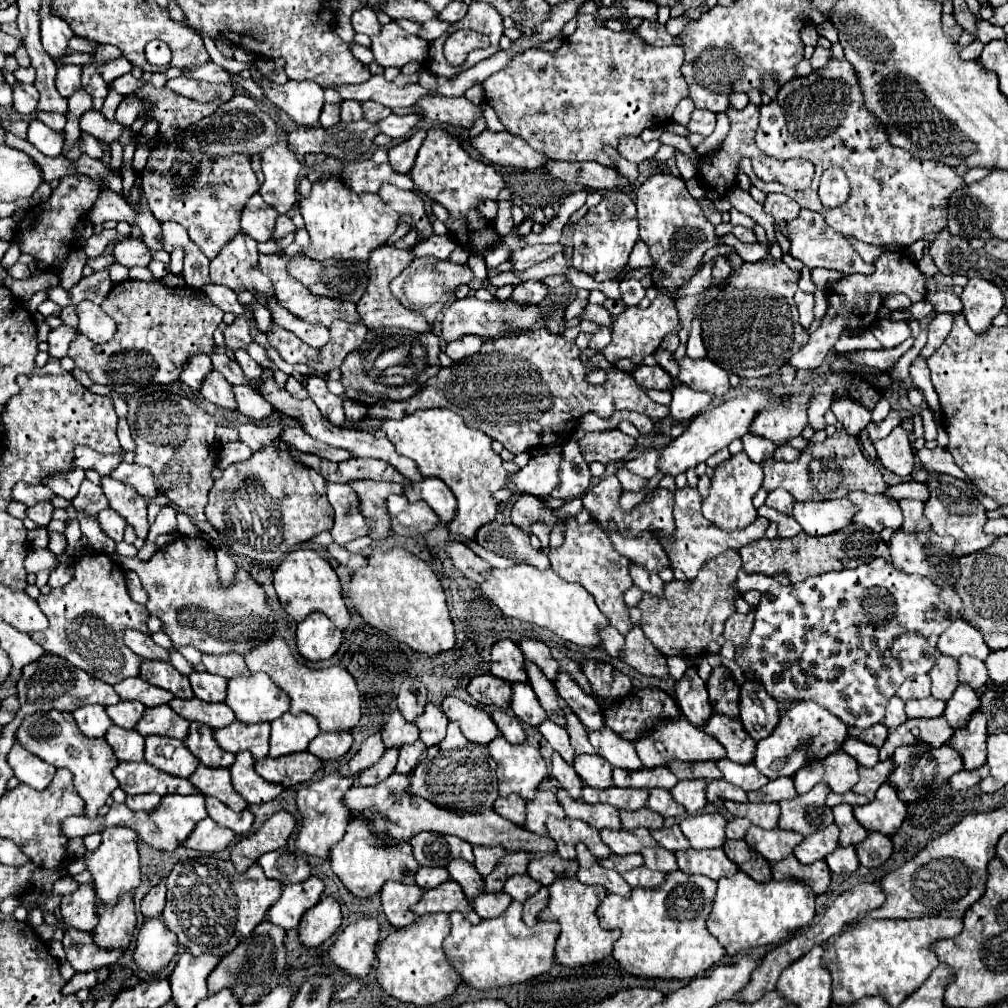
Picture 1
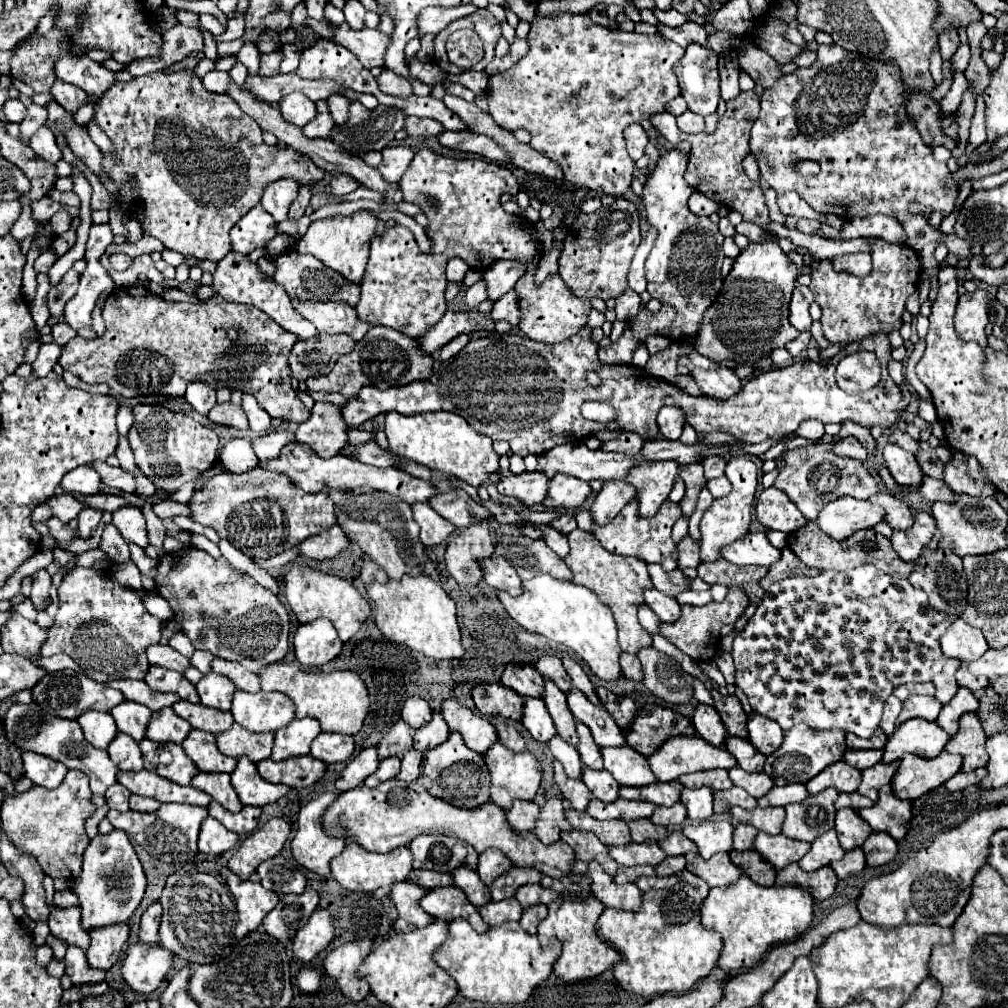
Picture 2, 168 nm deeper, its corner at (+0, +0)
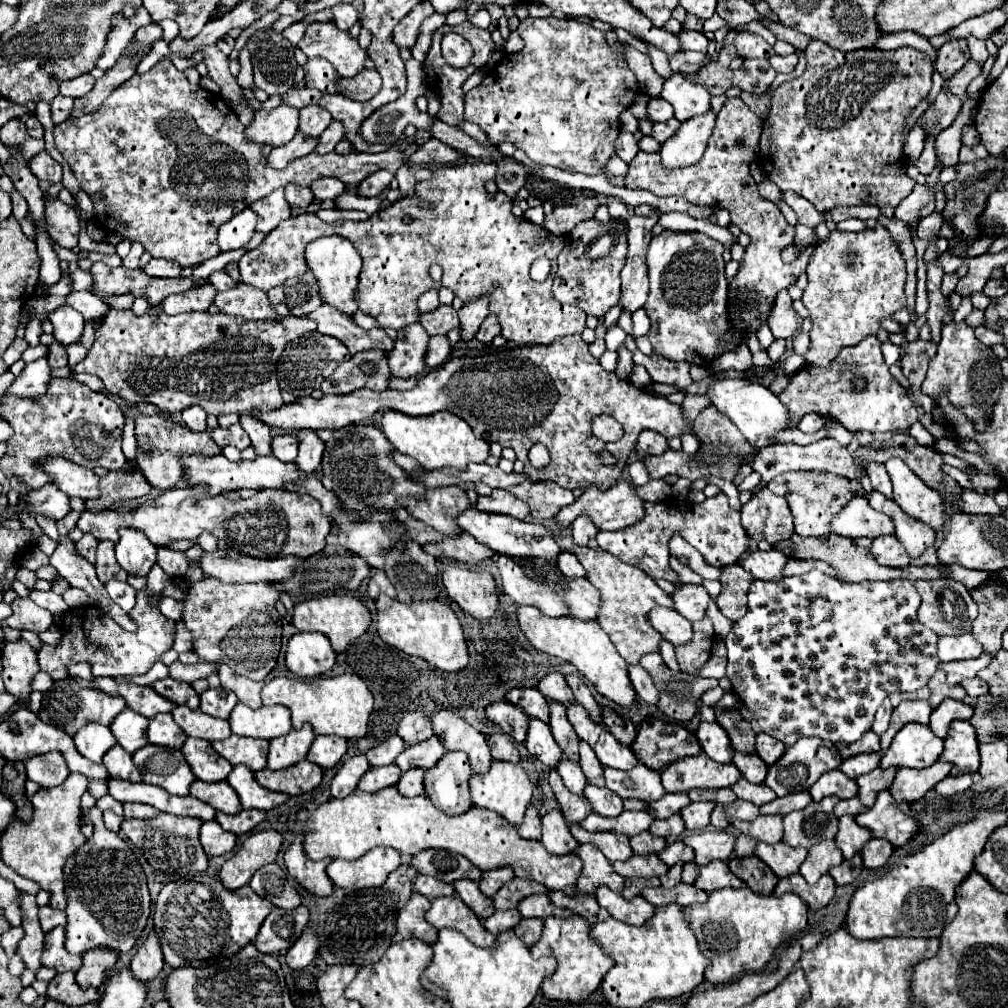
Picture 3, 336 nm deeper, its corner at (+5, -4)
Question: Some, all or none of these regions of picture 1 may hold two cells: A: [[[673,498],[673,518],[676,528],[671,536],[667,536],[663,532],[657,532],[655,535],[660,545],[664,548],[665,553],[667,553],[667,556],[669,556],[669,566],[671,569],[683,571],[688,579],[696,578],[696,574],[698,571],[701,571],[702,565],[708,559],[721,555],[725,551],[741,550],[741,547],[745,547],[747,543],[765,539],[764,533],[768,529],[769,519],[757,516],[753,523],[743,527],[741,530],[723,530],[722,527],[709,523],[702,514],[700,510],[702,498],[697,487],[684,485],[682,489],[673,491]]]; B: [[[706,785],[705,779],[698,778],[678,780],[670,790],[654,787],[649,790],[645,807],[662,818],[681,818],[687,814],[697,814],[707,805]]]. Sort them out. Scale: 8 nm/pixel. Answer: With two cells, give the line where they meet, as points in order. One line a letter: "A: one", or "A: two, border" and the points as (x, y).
A: one
B: two, border (670, 790), (670, 794), (687, 813)

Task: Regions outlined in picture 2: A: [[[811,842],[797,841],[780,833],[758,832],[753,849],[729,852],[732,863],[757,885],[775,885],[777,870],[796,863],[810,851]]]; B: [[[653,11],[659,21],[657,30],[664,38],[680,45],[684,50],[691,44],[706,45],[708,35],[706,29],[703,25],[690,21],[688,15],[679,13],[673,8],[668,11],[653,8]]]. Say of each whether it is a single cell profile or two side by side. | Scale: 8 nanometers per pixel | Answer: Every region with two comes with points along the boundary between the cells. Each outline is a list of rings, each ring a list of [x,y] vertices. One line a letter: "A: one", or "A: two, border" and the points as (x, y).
A: two, border (753, 849), (764, 858), (776, 870)
B: two, border (689, 21), (677, 26), (659, 24)

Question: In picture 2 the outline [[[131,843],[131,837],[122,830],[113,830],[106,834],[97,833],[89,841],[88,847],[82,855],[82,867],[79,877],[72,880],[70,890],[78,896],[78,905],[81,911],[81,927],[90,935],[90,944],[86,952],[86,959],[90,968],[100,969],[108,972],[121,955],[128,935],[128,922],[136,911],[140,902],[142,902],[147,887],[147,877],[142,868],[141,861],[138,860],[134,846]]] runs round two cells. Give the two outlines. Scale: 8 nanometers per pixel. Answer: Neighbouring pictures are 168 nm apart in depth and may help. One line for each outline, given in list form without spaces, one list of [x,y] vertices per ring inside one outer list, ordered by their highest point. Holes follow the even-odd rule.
[[[113,830],[104,835],[97,833],[89,841],[82,855],[80,876],[73,879],[69,887],[78,896],[81,927],[87,932],[99,927],[128,924],[140,906],[147,887],[147,877],[132,845],[131,837],[122,830]]]
[[[115,924],[109,927],[99,927],[89,931],[90,944],[86,959],[90,968],[108,972],[121,955],[128,935],[129,925]]]

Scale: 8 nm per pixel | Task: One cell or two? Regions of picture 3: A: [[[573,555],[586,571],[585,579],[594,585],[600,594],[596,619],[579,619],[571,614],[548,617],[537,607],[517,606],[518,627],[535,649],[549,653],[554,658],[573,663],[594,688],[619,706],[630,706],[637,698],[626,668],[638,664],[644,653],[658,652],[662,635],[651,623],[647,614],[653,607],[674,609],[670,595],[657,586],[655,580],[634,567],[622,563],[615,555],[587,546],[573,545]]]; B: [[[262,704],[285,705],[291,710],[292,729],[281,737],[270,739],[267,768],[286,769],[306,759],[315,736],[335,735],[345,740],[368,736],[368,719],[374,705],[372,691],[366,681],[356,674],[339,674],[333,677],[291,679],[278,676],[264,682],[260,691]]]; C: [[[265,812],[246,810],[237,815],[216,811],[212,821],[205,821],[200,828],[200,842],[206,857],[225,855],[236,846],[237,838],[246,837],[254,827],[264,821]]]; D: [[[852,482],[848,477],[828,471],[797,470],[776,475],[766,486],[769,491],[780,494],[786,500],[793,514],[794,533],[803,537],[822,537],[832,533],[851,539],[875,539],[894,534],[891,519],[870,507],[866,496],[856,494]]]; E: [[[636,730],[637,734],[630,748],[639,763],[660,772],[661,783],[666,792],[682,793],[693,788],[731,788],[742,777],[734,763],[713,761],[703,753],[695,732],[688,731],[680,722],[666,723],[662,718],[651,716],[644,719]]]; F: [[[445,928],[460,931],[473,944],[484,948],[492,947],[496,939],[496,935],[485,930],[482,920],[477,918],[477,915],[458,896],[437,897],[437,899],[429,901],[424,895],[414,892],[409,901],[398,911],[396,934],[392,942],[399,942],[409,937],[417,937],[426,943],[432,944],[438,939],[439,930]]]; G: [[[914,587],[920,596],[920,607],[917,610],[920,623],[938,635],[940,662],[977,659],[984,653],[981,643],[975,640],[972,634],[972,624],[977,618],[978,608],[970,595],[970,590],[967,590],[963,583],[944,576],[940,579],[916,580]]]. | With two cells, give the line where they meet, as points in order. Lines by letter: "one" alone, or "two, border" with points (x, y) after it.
A: two, border (596, 618), (614, 649), (628, 664)
B: two, border (292, 728), (300, 728), (305, 722), (308, 722), (315, 735)
C: two, border (213, 820), (225, 830), (233, 832), (238, 836)
D: two, border (855, 493), (829, 521), (829, 530), (831, 532)
E: two, border (702, 752), (677, 758), (660, 772)
F: two, border (432, 901), (424, 912), (424, 918), (438, 930)
G: two, border (971, 632), (961, 631), (958, 634), (942, 634), (938, 636)

